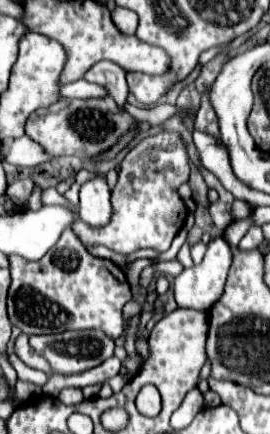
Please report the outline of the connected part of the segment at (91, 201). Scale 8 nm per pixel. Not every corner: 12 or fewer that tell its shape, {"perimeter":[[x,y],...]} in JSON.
{"perimeter":[[107,182],[81,186],[79,220],[103,228],[111,220]]}

